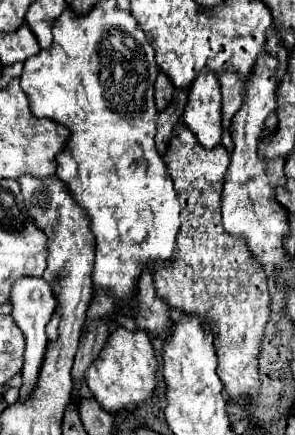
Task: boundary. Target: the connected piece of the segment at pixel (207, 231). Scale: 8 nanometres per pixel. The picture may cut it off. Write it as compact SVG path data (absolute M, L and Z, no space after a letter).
M180 121L172 131L172 139L168 143L168 151L164 153L164 163L168 173L174 179L174 189L178 191L178 199L182 205L182 229L176 239L176 249L170 259L160 261L154 269L154 287L156 293L170 305L186 313L200 313L212 329L216 355L218 355L218 377L224 383L224 389L230 397L244 397L248 393L256 393L260 387L258 381L258 351L264 327L270 319L270 293L268 281L262 265L252 259L246 243L236 237L226 235L224 225L220 223L220 195L224 183L224 171L228 169L230 155L224 145L216 145L212 149L202 147L194 133Z

